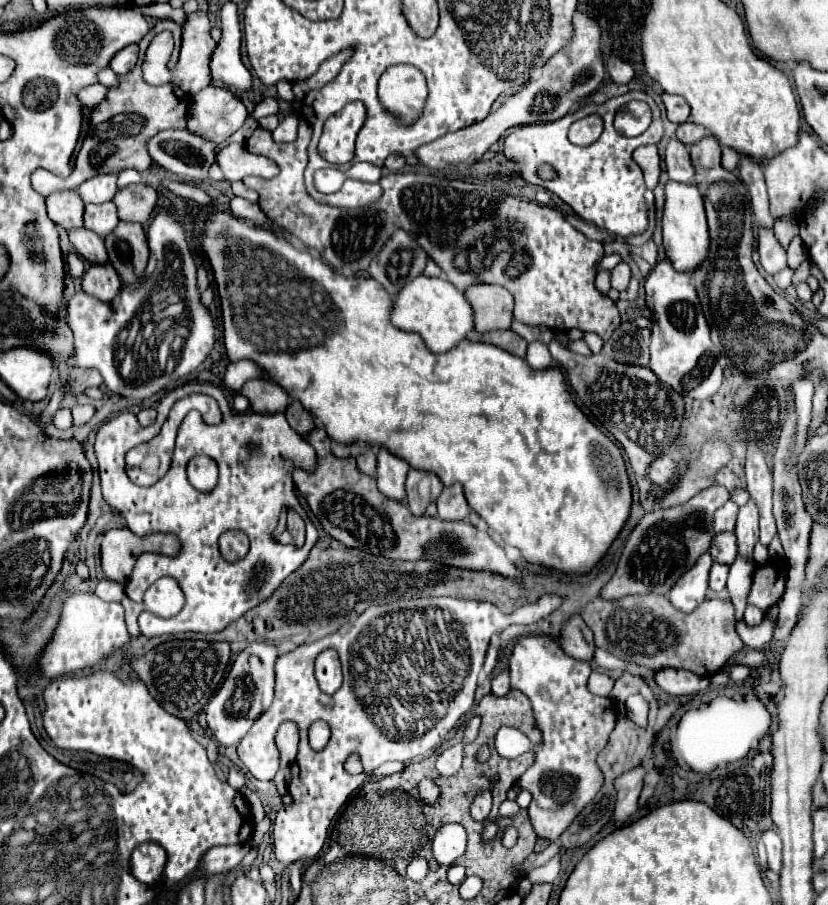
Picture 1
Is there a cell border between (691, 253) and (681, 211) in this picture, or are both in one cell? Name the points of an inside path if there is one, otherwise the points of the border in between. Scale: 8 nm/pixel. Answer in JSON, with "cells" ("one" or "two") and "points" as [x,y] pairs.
{"cells":"one","points":[[686,232]]}

